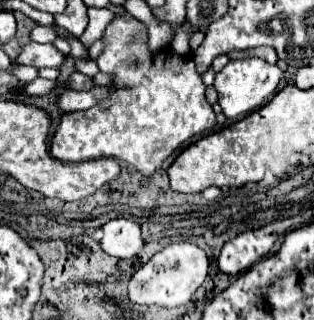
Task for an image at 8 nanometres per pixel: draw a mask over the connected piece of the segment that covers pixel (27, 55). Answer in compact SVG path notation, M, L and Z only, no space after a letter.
M29 42L23 52L19 54L19 64L29 64L35 68L59 68L65 62L65 54L59 52L55 46L51 44L37 44L37 42Z

